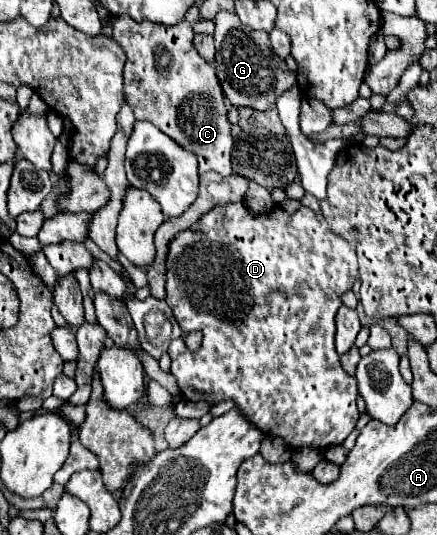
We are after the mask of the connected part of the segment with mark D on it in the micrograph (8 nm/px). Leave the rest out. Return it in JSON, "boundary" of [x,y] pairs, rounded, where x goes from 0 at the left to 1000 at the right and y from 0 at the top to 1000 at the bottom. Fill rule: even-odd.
{"boundary":[[[561,376],[542,379],[519,379],[519,383],[497,383],[437,424],[414,432],[405,443],[387,450],[387,469],[382,469],[382,570],[396,578],[396,589],[419,619],[419,626],[387,645],[387,667],[391,667],[391,697],[405,708],[405,720],[414,727],[414,738],[423,750],[469,750],[478,757],[497,757],[506,750],[533,750],[538,761],[556,772],[556,779],[579,791],[593,806],[606,813],[638,813],[652,821],[657,832],[666,836],[693,836],[712,832],[725,839],[748,839],[753,832],[780,832],[794,813],[812,802],[812,791],[822,783],[817,768],[817,712],[808,701],[799,701],[776,675],[776,664],[767,656],[767,589],[771,578],[785,570],[780,551],[803,544],[812,521],[817,521],[817,477],[812,465],[780,443],[762,439],[753,432],[748,413],[739,409],[735,398],[721,398],[703,387],[684,387],[675,398],[657,398],[643,383],[629,383],[616,398],[584,402]],[[442,619],[465,619],[465,637],[451,656],[428,652],[423,630]]]}

